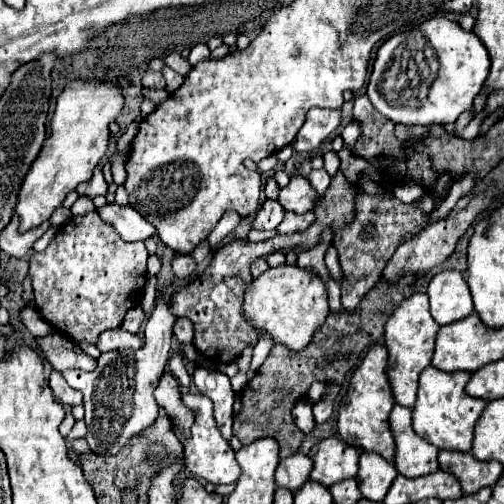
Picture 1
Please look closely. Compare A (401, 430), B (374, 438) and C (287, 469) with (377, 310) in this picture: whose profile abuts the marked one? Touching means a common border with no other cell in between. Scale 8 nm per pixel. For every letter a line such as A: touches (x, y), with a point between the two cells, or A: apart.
A: apart
B: touches (369, 347)
C: touches (289, 456)

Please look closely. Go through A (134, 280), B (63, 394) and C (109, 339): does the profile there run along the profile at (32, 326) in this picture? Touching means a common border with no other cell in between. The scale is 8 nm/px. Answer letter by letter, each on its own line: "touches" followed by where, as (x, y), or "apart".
A: touches (43, 318)
B: apart
C: apart

